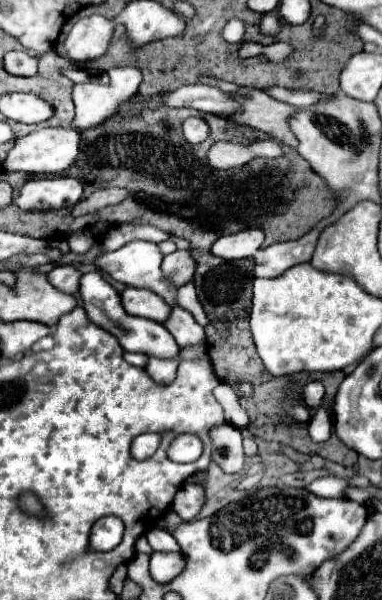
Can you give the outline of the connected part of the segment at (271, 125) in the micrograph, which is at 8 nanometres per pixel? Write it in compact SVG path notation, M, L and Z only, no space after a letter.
M240 87L240 91L232 93L232 97L240 103L240 111L228 115L226 119L238 125L258 129L290 147L298 145L296 137L288 129L288 117L296 111L294 107L284 105L268 97L264 91L252 87Z

